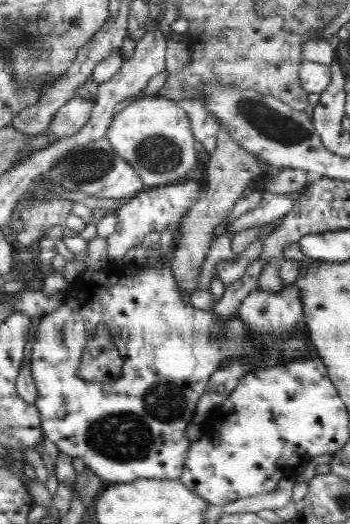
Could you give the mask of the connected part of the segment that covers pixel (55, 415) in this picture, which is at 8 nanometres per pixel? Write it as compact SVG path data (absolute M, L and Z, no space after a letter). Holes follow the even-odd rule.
M110 260L91 275L80 274L70 285L68 298L54 312L40 318L37 336L32 347L31 374L37 386L36 407L41 413L41 428L44 437L49 439L60 453L81 457L97 478L106 485L136 482L139 479L178 479L184 470L184 463L191 450L191 441L185 437L185 427L195 413L199 395L205 391L209 377L220 369L220 364L229 362L236 356L265 353L287 356L288 353L303 353L311 356L311 351L301 329L291 334L289 341L266 349L264 345L254 347L249 343L249 334L242 325L238 314L228 320L219 320L213 310L205 311L183 302L179 284L173 276L171 267L137 267ZM99 323L105 323L112 334L113 343L124 360L123 370L116 381L88 383L77 377L81 365L81 355Z

